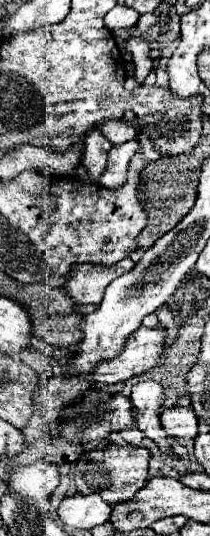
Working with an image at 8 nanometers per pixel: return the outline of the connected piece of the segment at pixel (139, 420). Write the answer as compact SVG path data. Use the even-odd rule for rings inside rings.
M153 379L139 381L131 389L131 403L133 403L133 409L135 409L137 427L149 439L153 439L163 453L169 453L167 435L165 435L161 421L159 421L163 401L165 401L165 389L163 389L161 383L157 383Z

